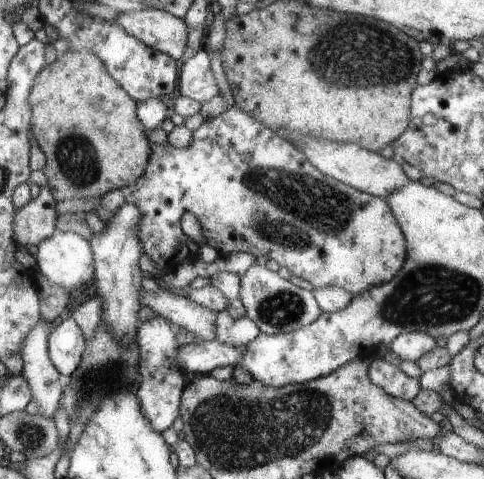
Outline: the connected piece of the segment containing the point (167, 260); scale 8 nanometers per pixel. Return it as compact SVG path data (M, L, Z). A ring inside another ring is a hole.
M235 104L232 108L224 111L219 116L206 119L202 123L202 126L199 126L193 132L192 142L189 142L187 147L177 147L170 142L167 144L150 142L150 144L150 158L148 159L144 174L128 186L123 186L121 189L107 192L102 196L100 202L98 202L98 206L90 210L92 214L96 214L106 225L112 220L114 213L122 204L130 203L138 207L138 210L140 210L143 216L137 226L137 235L142 245L141 249L143 254L146 254L146 256L154 262L155 270L160 274L155 275L153 272L143 272L143 276L148 279L154 278L156 282L160 282L162 276L164 276L162 272L168 272L172 266L176 266L184 260L191 260L192 257L197 255L200 245L196 244L190 237L184 235L184 232L180 228L180 219L184 212L191 212L196 216L200 222L200 226L202 226L203 235L207 242L206 244L215 248L221 254L227 255L235 252L243 252L253 254L255 258L258 258L258 256L266 256L266 258L275 260L279 266L285 266L292 274L301 276L307 283L310 283L316 288L329 286L342 287L344 290L350 292L350 294L357 295L363 290L383 285L385 282L392 280L406 260L407 254L404 233L400 226L398 226L390 205L382 197L375 197L368 193L360 192L347 184L325 175L288 139L281 137L276 131L264 126L255 118L252 118L250 114L240 110Z

